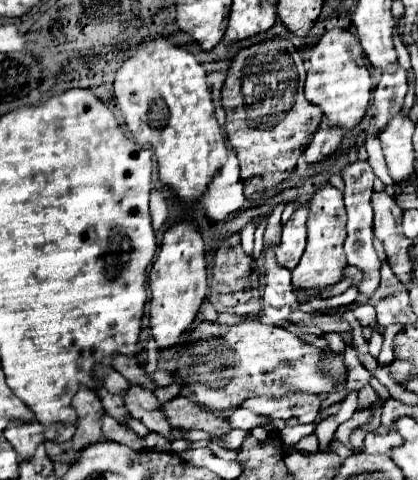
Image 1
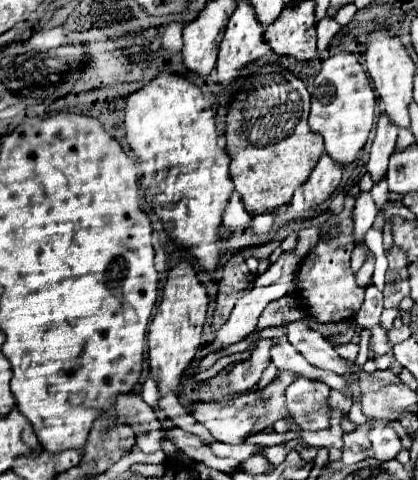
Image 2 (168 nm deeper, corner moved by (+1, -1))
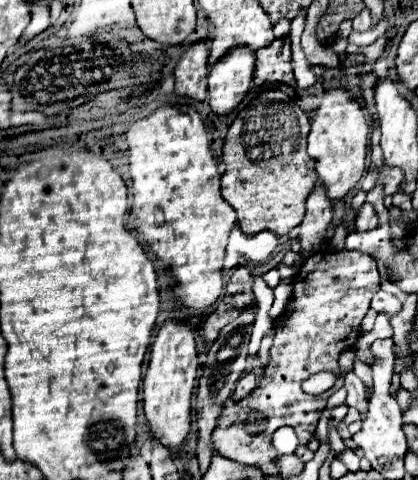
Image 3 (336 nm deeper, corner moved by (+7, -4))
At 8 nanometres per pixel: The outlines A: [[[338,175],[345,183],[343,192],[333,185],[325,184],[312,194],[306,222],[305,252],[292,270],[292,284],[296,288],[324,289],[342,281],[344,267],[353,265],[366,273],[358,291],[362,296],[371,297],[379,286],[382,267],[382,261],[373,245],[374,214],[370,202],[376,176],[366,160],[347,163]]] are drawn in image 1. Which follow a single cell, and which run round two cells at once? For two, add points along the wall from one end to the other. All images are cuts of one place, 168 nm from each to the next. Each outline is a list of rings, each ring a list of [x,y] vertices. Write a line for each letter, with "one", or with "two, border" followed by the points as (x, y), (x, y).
A: two, border (342, 192), (343, 206), (347, 217), (343, 252), (348, 264)

